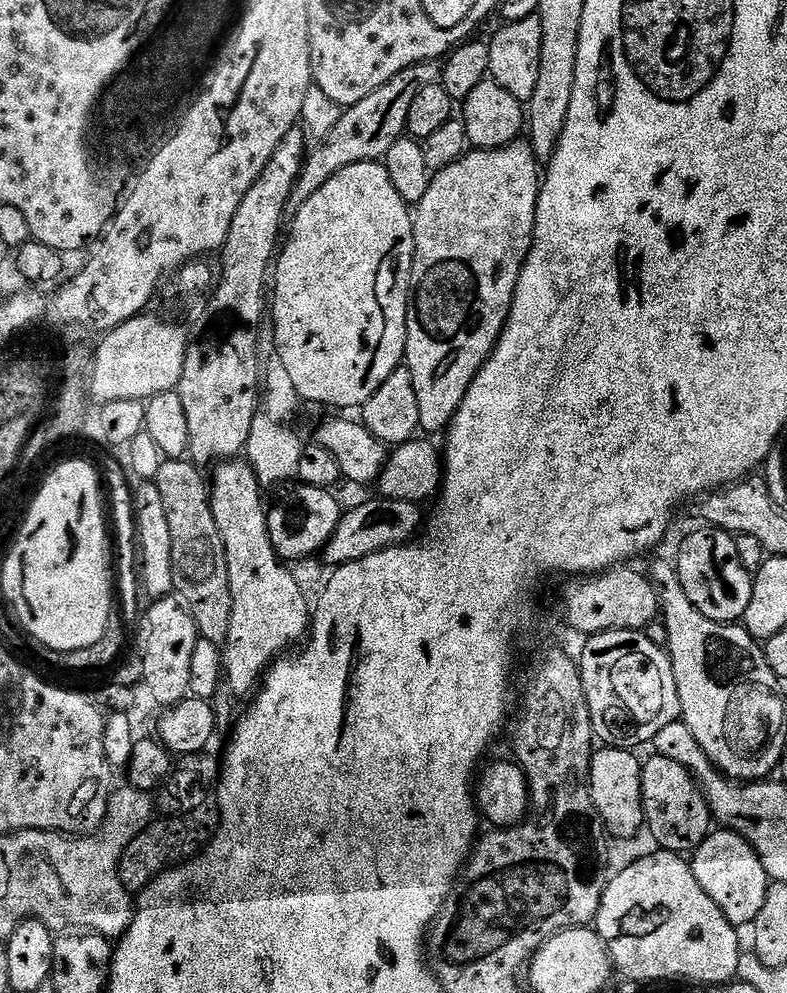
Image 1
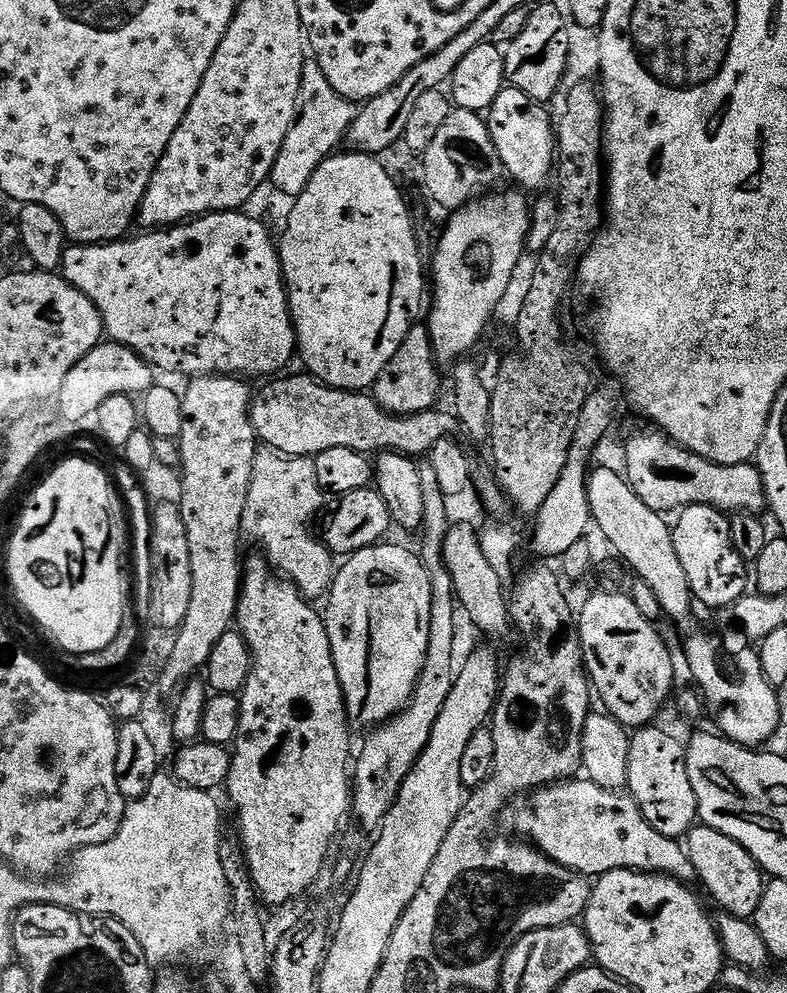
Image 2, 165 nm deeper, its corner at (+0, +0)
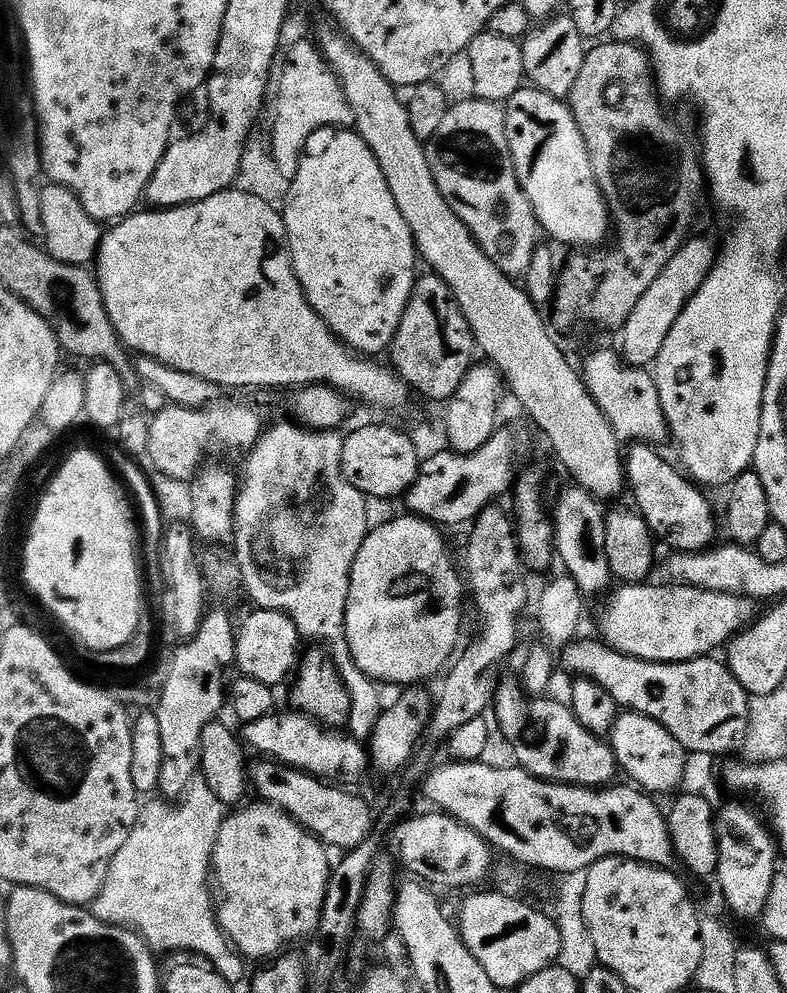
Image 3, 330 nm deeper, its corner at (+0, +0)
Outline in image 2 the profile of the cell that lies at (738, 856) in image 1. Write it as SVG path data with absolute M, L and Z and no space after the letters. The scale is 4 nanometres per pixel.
M696 826L686 837L686 851L696 871L696 880L704 883L705 890L712 895L713 902L722 907L720 909L743 920L755 917L758 902L762 902L766 876L741 844L718 830Z

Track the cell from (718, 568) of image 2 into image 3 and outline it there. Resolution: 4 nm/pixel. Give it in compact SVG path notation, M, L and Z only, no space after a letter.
M636 442L629 448L632 449L627 449L624 460L626 488L629 493L632 491L635 507L648 523L648 529L676 552L703 552L713 547L718 516L712 513L711 502L700 493L703 491L670 461L663 460L659 447Z

